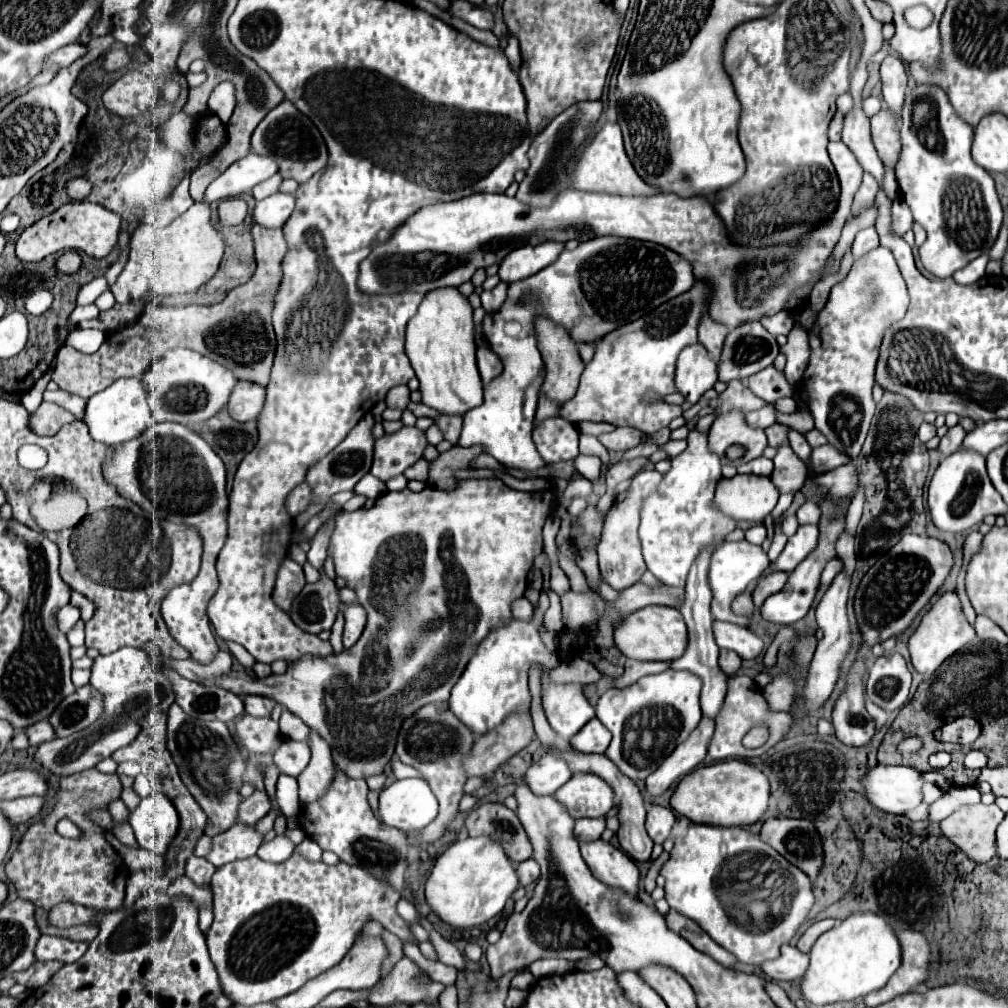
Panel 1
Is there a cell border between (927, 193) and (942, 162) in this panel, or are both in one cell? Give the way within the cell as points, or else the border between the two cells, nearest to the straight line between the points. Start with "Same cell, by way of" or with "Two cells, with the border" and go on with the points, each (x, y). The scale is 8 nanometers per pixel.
Same cell, by way of (925, 188)

